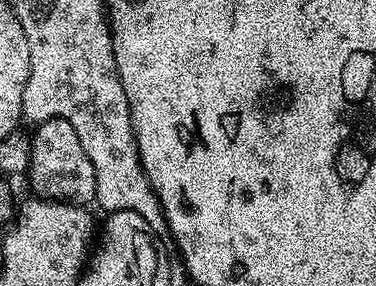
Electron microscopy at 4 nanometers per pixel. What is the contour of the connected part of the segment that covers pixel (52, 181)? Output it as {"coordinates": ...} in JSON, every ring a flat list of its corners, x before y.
{"coordinates":[[53,119,39,122,35,129,36,134,31,134,26,150,26,178,36,192,33,194,46,201,81,207,95,202,94,163,90,163,86,151,82,151,82,143,78,143,78,133,74,127,65,121]]}

